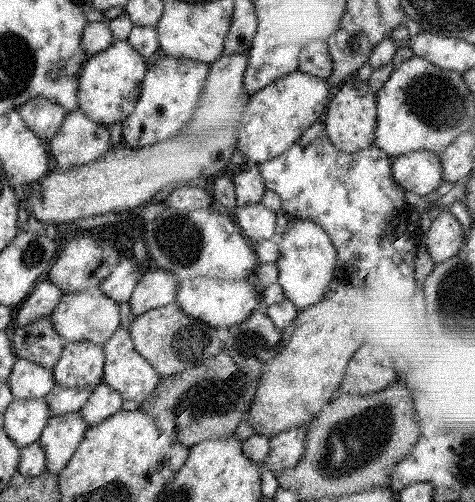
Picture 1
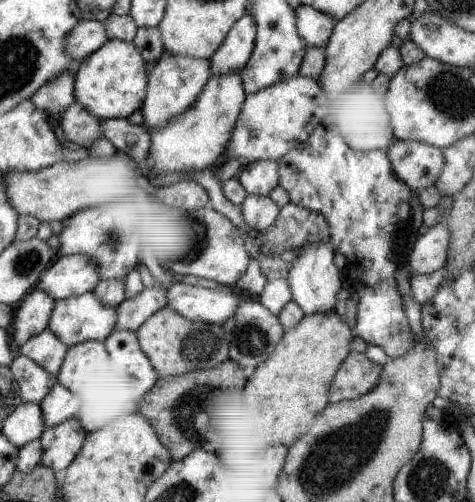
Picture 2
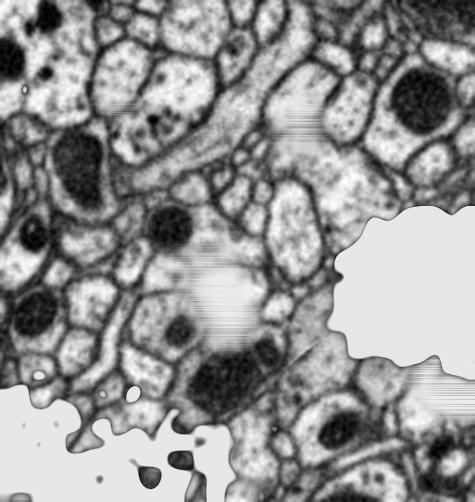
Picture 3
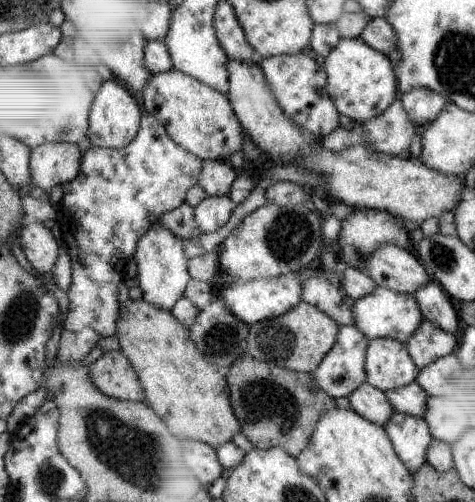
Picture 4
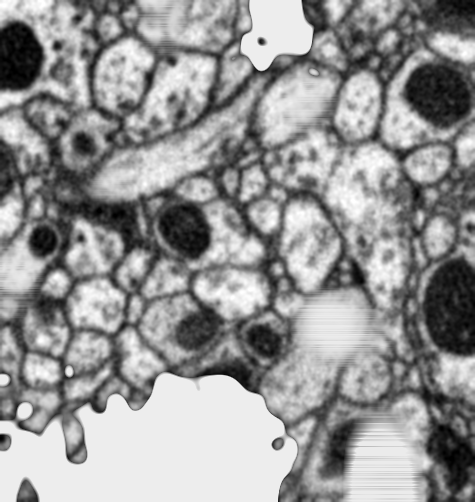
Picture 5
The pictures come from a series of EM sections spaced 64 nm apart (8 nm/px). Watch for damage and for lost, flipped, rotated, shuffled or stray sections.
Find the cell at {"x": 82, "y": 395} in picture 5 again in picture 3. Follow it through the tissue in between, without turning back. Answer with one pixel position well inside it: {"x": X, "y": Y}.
{"x": 107, "y": 360}

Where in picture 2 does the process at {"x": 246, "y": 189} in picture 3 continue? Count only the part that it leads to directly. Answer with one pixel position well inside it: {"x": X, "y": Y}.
{"x": 259, "y": 178}

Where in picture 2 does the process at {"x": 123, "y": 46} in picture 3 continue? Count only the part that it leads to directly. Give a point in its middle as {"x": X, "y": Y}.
{"x": 111, "y": 83}

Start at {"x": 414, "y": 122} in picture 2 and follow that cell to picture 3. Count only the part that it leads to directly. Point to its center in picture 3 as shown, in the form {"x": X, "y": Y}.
{"x": 418, "y": 104}

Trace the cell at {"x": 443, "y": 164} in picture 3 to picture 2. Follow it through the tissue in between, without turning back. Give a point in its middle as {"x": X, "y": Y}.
{"x": 418, "y": 165}

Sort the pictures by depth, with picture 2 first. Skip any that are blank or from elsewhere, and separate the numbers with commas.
2, 4, 1, 5, 3

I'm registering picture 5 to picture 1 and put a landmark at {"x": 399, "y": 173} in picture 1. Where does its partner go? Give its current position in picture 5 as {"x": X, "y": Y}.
{"x": 406, "y": 167}

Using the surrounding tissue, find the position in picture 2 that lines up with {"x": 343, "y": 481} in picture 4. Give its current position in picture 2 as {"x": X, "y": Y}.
{"x": 131, "y": 481}

